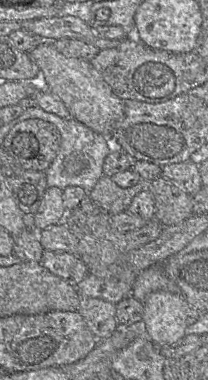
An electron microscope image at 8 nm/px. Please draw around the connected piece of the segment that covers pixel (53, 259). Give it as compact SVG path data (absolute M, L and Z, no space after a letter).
M44 251L42 265L73 287L88 275L86 264L76 255L64 251Z

